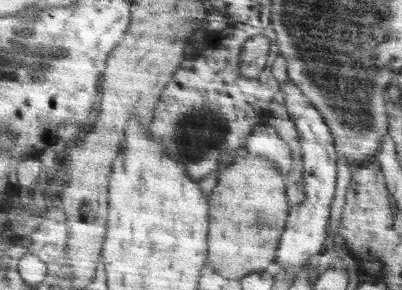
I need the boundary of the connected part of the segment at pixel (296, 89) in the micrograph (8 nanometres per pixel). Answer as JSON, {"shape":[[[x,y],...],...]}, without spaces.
{"shape":[[[289,79],[281,89],[284,93],[288,93],[288,111],[296,123],[303,148],[303,171],[306,183],[304,187],[308,199],[298,207],[293,207],[289,227],[282,239],[282,248],[277,254],[277,261],[282,264],[283,269],[294,268],[301,271],[304,266],[313,265],[330,246],[329,224],[338,185],[340,154],[337,152],[337,141],[327,119],[319,109],[316,109],[316,105],[310,101],[310,97],[302,91],[302,88]]]}

